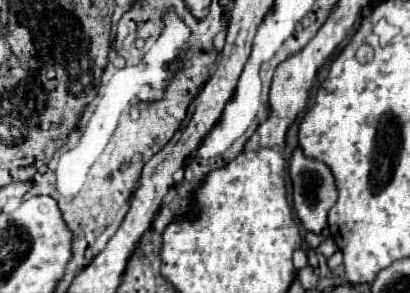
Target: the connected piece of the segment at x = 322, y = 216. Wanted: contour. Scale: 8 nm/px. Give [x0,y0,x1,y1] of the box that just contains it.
[290,147,338,235]

